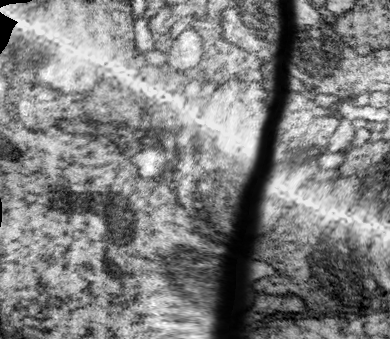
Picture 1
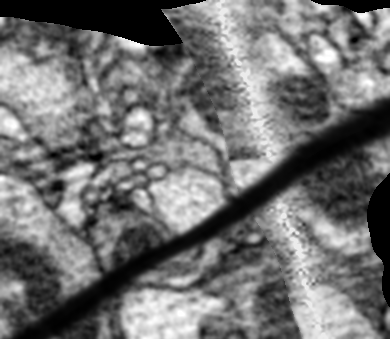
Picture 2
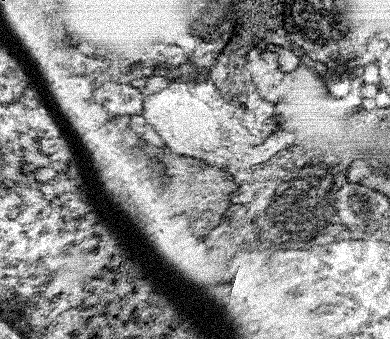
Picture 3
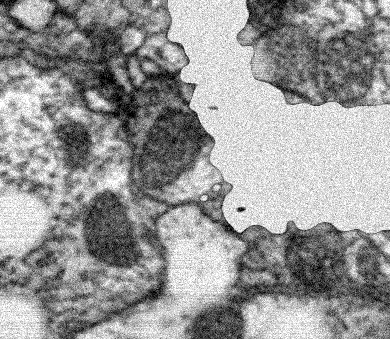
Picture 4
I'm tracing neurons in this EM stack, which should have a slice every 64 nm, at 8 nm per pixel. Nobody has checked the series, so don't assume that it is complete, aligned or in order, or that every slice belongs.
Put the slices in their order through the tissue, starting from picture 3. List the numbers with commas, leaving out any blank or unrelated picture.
3, 4, 1, 2

